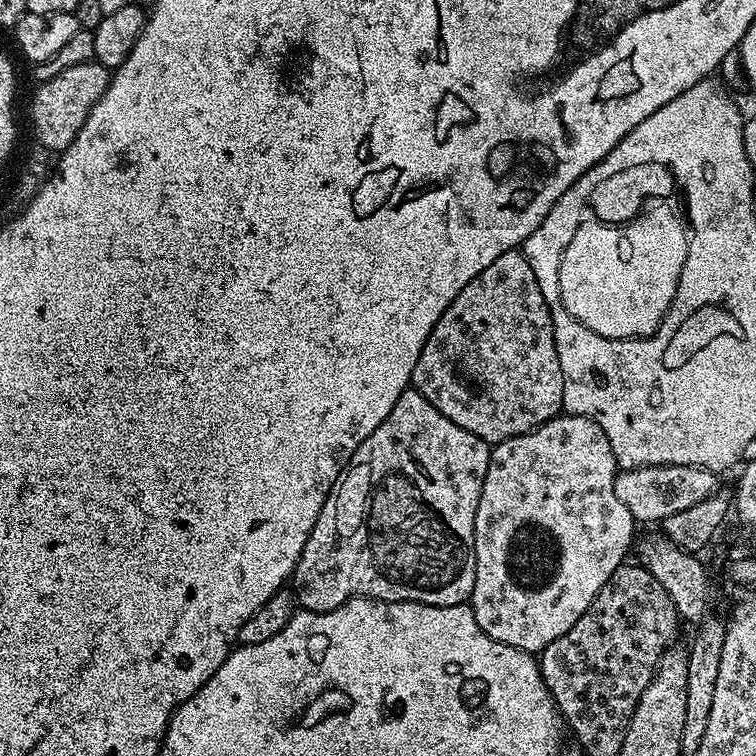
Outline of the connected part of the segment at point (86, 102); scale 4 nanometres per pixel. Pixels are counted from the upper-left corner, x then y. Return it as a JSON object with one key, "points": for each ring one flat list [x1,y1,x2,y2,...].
{"points":[[95,60,81,62,79,66,70,66,62,74,43,81,32,96,32,132,36,135,35,143,48,148,53,154,64,152,74,142,78,130,86,122,92,107,102,98,110,79,109,69]]}

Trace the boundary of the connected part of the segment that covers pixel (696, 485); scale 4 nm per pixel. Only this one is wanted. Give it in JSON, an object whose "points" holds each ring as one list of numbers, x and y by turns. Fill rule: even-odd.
{"points":[[646,466,645,468,625,468,617,471,614,482,614,494,618,494,618,499,622,501,622,506,630,510,632,519,641,525,662,522,670,518,670,514,678,514,682,510,690,510,690,506,698,506,707,496,717,491,717,473,699,468,698,466]]}

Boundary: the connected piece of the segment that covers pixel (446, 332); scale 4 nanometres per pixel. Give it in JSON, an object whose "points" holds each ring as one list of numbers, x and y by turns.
{"points":[[513,250,494,258,478,278,474,278,450,302,450,306,438,318,418,362,414,366,411,387,430,402,450,422,470,430,495,446,504,440,532,432,546,421,561,415,564,407,562,398,562,366,558,366,558,350,554,346,554,326,550,306,542,298,542,290,526,262,523,251]]}

